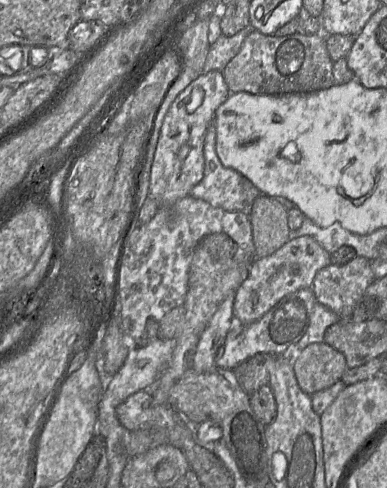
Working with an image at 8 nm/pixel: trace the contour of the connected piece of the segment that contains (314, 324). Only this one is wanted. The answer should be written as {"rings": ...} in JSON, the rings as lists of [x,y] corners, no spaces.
{"rings":[[[316,303],[310,316],[307,331],[297,344],[291,346],[282,354],[288,357],[295,357],[299,349],[304,349],[306,346],[313,343],[323,342],[326,329],[339,320],[340,317],[336,313],[324,305]]]}

